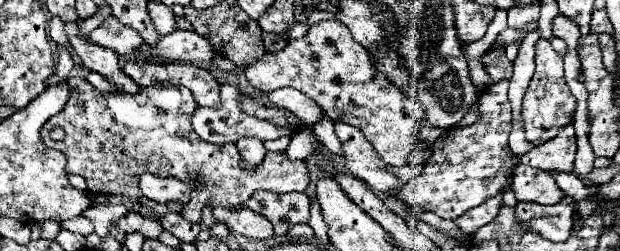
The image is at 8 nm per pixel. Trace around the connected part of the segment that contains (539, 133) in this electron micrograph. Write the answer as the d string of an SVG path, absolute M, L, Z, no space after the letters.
M539 39L535 45L535 77L529 83L527 95L523 97L523 123L525 123L525 139L533 145L543 145L559 135L559 131L567 125L573 125L577 99L571 95L565 79L563 79L563 57L551 47L547 39Z

